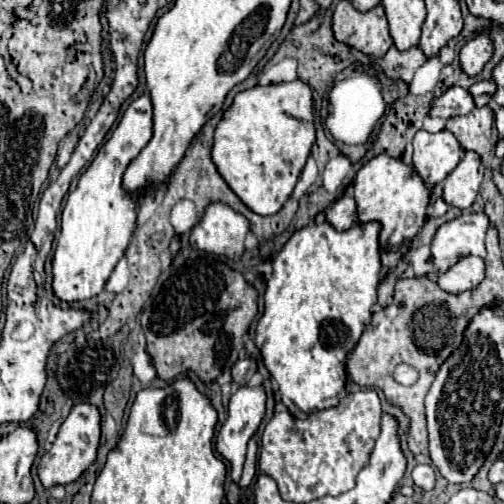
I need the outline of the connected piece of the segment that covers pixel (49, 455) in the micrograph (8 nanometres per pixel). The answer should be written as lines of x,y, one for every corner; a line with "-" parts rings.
79,402
71,414
63,420
61,430
57,432
57,438
47,450
39,462
37,474
41,478
41,484
45,488
51,488
55,484
69,484
75,482
93,462
97,456
97,446
99,446
99,434
101,434
101,412
97,406
89,402

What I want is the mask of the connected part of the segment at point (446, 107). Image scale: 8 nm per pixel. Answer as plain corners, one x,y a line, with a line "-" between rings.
453,86
441,98
433,100
429,116
449,118
449,116
459,116
459,114
469,114
473,108
475,104
473,104
473,96
469,96
469,90
461,86

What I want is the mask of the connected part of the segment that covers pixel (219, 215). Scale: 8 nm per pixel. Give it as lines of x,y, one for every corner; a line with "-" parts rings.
209,204
199,224
191,230
189,244
195,250
211,252
217,256
227,256
239,260
245,252
243,240
249,232
249,222
245,216
233,212
227,204

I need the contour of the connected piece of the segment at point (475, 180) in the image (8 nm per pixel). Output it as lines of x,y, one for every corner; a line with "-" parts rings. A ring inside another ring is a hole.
465,152
459,160
457,168
445,178
443,200
455,208
469,208
479,194
479,186
483,180
483,164
479,154

